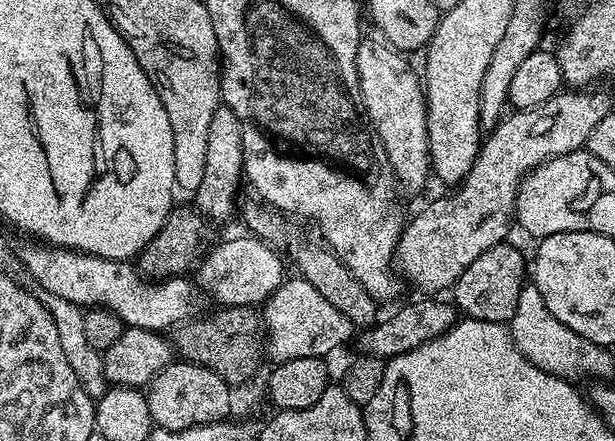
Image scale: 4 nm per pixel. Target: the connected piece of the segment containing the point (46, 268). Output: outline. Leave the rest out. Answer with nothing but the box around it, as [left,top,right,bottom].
[18,247,204,332]

